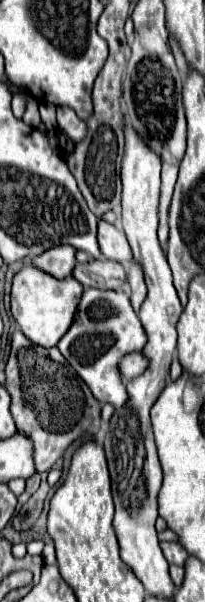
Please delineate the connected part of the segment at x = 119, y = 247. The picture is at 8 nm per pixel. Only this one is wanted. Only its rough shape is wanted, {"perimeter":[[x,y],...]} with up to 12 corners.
{"perimeter":[[99,220],[101,254],[109,260],[131,262],[125,232]]}

